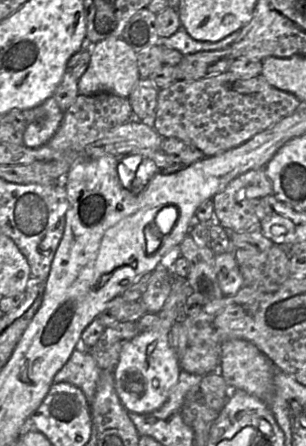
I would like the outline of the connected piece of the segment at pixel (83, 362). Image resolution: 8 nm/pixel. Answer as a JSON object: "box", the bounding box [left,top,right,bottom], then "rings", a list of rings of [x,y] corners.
{"box":[53,342,101,405],"rings":[[[79,342],[78,348],[73,351],[72,355],[70,356],[66,364],[54,376],[53,383],[67,382],[67,383],[73,384],[74,386],[81,389],[87,402],[89,403],[89,405],[91,405],[95,398],[98,380],[100,378],[100,372],[101,372],[101,369],[97,365],[95,359],[92,357],[92,355],[89,353],[88,350],[80,347],[80,342]]]}

